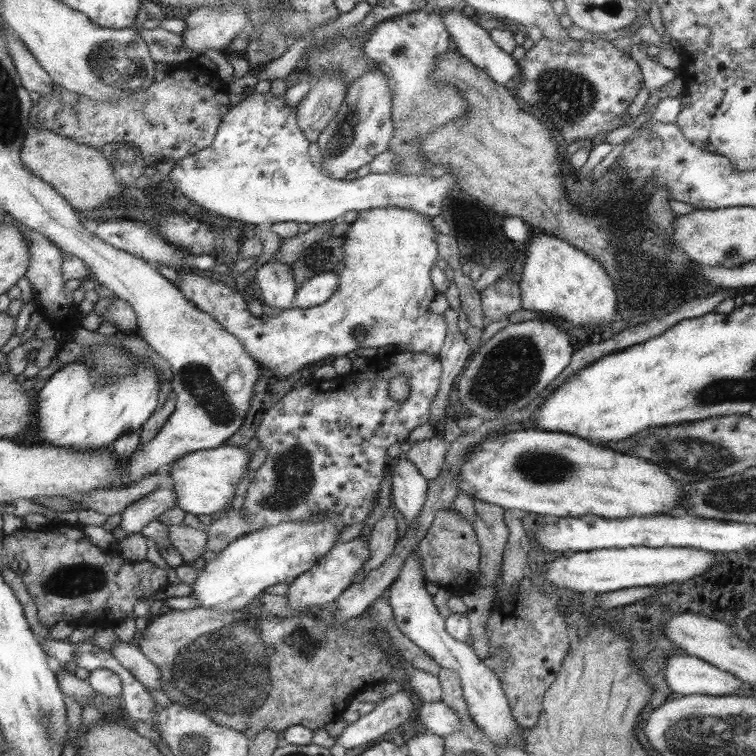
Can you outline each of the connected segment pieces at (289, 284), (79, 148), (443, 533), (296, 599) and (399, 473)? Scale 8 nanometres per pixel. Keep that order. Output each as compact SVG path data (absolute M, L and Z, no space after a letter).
M267 262L256 269L253 282L258 289L259 298L263 298L267 306L281 310L293 307L297 288L289 264Z
M29 127L25 137L21 154L22 162L39 177L55 189L69 204L75 212L91 210L110 201L123 196L121 183L111 170L111 164L105 160L105 156L98 151L83 144L75 144L71 139L49 132L47 129Z
M452 507L439 510L427 528L425 536L417 544L417 558L423 568L423 579L438 588L455 591L461 597L478 584L482 570L482 554L473 524L455 514Z
M358 536L349 540L349 542L341 542L341 544L333 544L333 548L319 559L315 566L311 567L307 572L296 578L289 584L285 595L289 608L293 612L303 612L321 604L334 602L335 599L351 585L354 580L357 569L363 568L363 563L369 557L369 548L367 548L369 536Z
M403 454L393 463L391 492L393 506L404 518L407 528L426 502L426 480Z

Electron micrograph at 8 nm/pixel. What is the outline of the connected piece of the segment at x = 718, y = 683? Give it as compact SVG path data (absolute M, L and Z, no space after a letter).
M677 654L663 664L663 680L677 694L725 696L743 694L745 684L729 672L699 660L699 657Z

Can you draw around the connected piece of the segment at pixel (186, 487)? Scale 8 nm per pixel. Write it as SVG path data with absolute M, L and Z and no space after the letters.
M228 445L219 446L206 451L195 451L187 453L181 459L167 466L170 478L168 485L175 492L175 505L184 513L189 514L211 514L225 510L226 505L235 496L235 486L240 482L241 476L246 472L246 465L251 457L243 447L231 447Z

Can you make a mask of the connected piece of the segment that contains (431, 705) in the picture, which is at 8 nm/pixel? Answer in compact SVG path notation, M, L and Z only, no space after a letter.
M440 700L421 703L418 719L425 728L425 732L441 737L445 737L461 727L459 716L455 714L454 709L449 708Z

